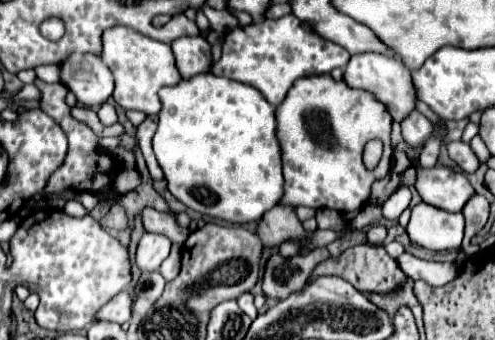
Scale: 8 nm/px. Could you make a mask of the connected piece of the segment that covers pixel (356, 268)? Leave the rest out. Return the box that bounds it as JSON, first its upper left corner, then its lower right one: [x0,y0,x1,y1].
[309,244,407,294]

